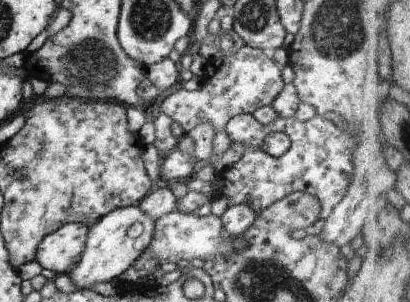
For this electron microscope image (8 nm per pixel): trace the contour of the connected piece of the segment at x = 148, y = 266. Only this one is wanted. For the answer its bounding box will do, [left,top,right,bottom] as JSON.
[111,210,247,286]

